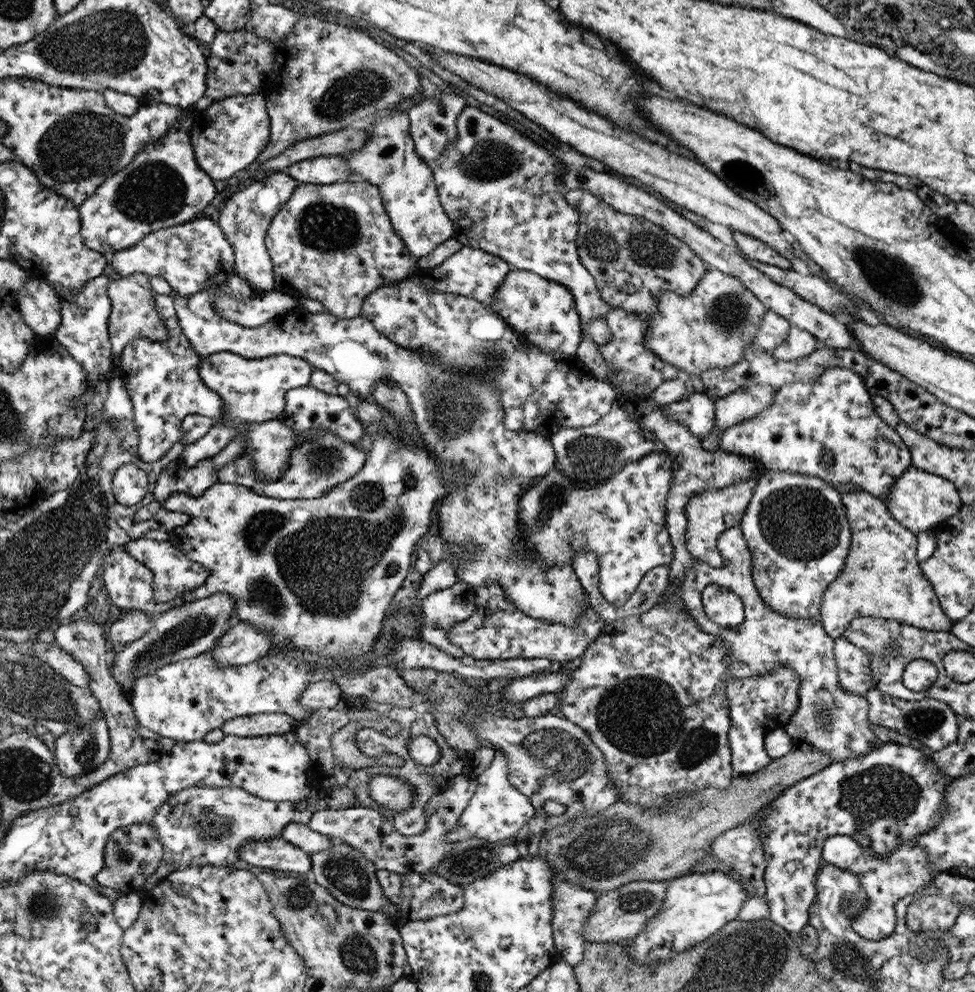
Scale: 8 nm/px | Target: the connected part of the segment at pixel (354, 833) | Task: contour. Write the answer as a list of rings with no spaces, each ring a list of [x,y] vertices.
[[[475,776],[457,777],[447,790],[426,799],[423,807],[425,828],[417,834],[400,835],[395,831],[392,820],[381,817],[373,807],[353,806],[346,809],[323,809],[312,812],[307,828],[333,836],[357,849],[376,870],[385,869],[395,873],[419,873],[422,875],[432,870],[448,855],[455,845],[453,839],[446,841],[446,834],[458,825],[459,815],[469,802],[476,787]]]

